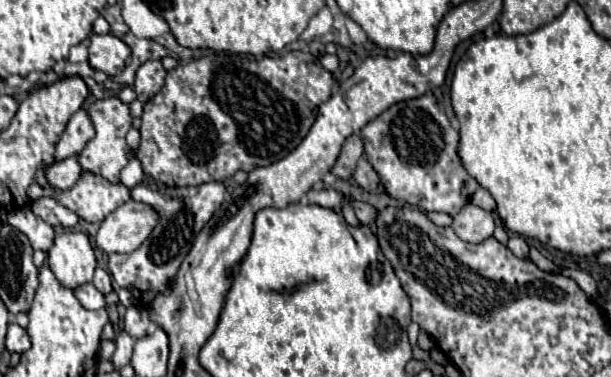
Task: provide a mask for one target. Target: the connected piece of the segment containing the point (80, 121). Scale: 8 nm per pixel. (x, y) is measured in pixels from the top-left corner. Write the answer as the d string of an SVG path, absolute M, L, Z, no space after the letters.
M85 110L75 112L55 146L55 162L61 162L71 156L79 156L91 138L93 138L93 124L87 112Z

